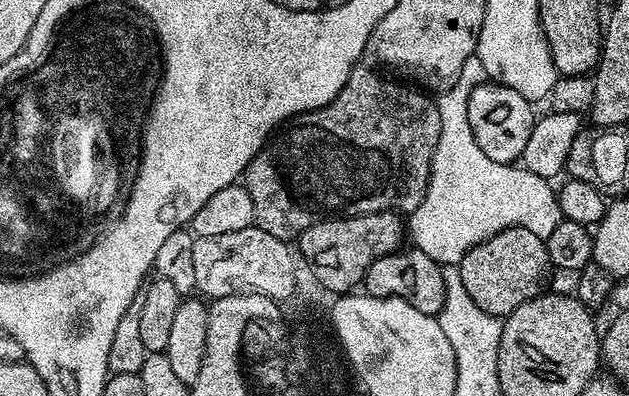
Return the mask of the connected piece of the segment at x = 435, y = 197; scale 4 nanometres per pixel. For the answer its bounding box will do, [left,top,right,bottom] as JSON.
[407,53,562,265]

